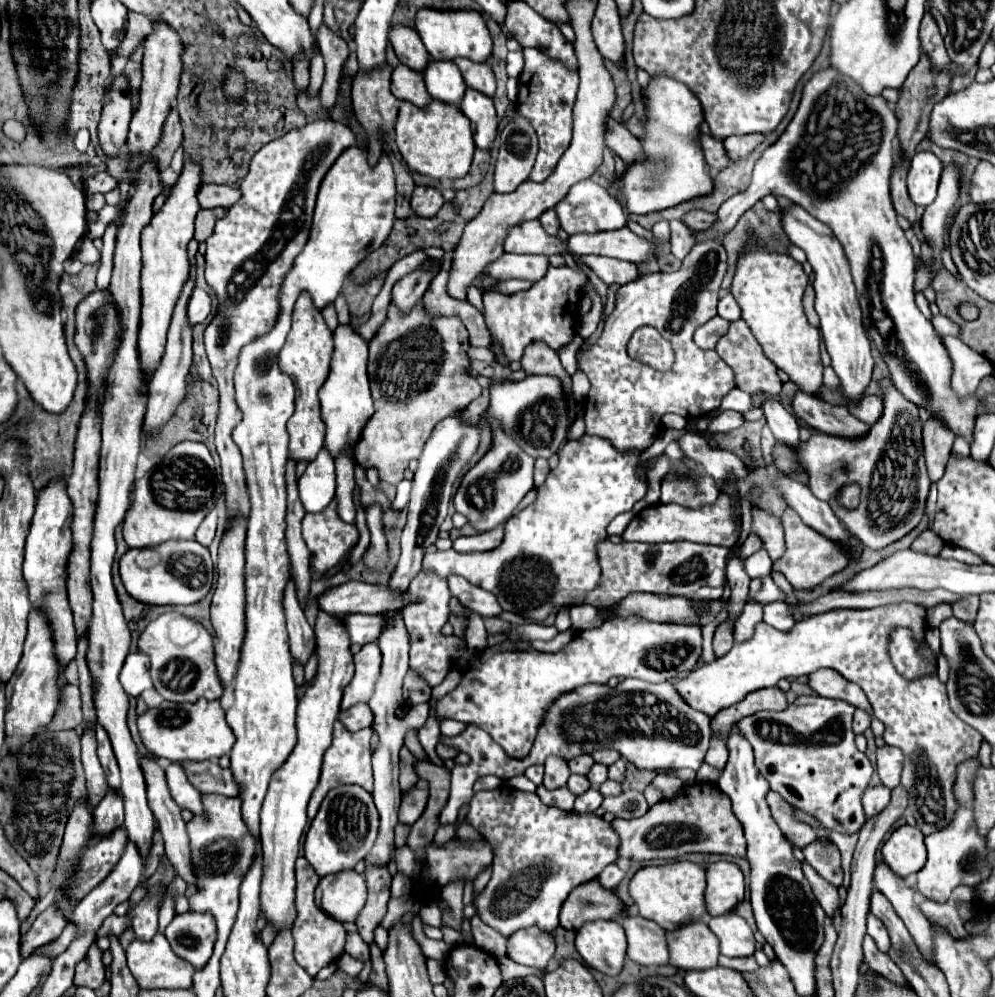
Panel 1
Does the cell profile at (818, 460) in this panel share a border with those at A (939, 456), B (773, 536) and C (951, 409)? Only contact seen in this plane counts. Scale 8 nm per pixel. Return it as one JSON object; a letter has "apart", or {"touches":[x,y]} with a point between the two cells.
{"A":{"touches":[923,455]},"B":"apart","C":{"touches":[902,393]}}

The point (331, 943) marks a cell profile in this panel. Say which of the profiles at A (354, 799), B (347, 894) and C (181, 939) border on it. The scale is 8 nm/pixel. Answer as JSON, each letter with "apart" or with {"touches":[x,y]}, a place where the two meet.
{"A":{"touches":[311,866]},"B":{"touches":[320,907]},"C":"apart"}

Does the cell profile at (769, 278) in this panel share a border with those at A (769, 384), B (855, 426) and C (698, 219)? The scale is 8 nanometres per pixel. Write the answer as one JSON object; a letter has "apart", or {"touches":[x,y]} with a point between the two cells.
{"A":{"touches":[759,344]},"B":{"touches":[809,394]},"C":"apart"}

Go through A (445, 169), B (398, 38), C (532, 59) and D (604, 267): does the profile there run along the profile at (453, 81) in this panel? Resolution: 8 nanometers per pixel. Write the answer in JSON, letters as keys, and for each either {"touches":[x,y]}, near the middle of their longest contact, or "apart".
{"A":{"touches":[444,102]},"B":{"touches":[426,66]},"C":"apart","D":"apart"}

